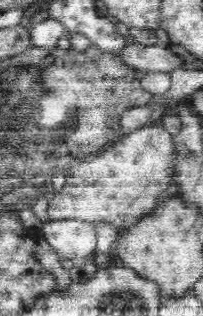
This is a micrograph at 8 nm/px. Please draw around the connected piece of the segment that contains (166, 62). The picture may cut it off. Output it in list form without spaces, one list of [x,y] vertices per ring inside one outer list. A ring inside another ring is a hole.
[[[135,42],[116,53],[121,55],[126,64],[145,72],[171,73],[173,70],[184,68],[184,58],[177,56],[168,47],[162,45],[142,46]]]

